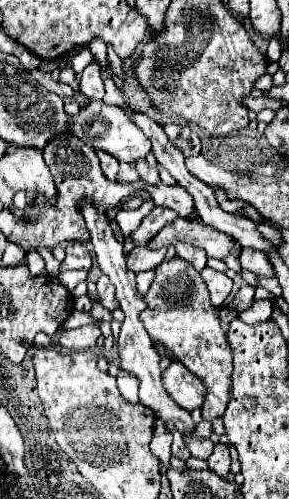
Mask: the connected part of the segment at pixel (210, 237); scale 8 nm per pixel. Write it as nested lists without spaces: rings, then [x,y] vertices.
[[[178,217],[174,223],[160,229],[146,243],[146,247],[148,249],[162,249],[162,247],[170,247],[176,243],[190,243],[198,249],[204,249],[208,257],[222,259],[222,257],[230,255],[232,241],[234,239],[230,235],[218,233],[218,231],[210,229],[208,225],[204,225],[202,221],[182,221],[182,217]]]

